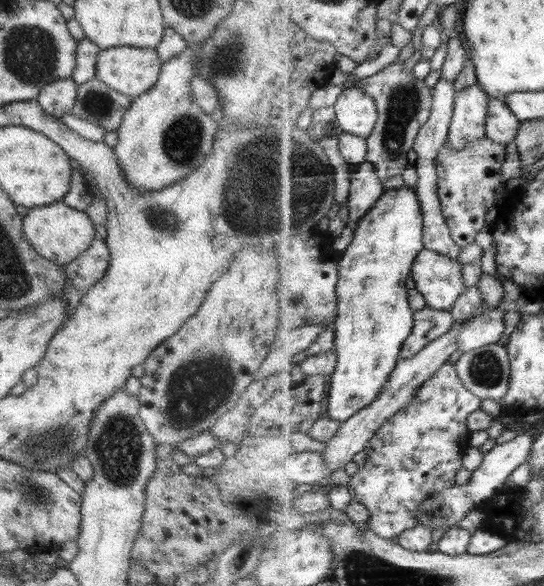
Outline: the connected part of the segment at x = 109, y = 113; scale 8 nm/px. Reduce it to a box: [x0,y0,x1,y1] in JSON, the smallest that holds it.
[71,78,133,132]

